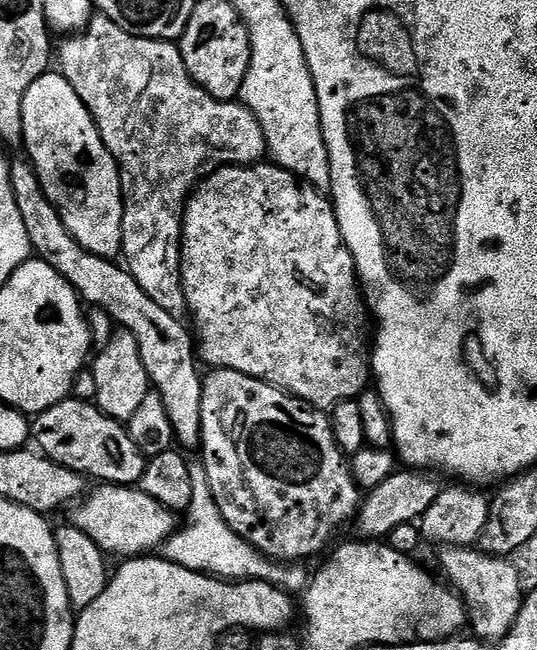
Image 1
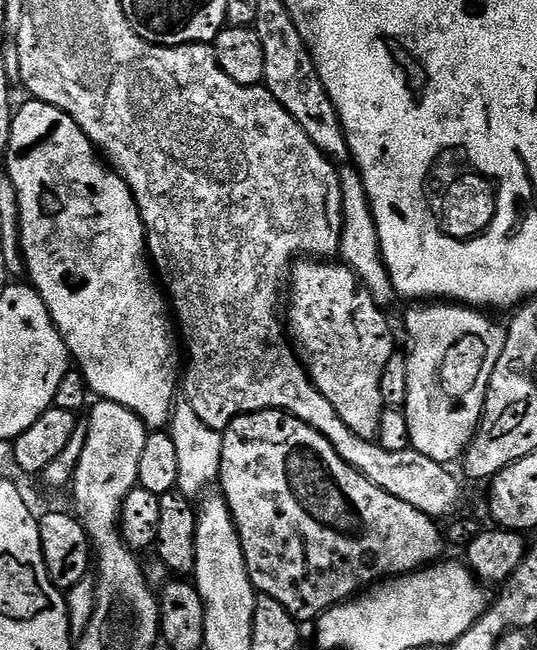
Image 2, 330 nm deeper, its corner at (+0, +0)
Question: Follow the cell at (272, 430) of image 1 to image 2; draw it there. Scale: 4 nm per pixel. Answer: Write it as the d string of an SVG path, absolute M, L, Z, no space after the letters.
M273 408L261 412L247 412L234 418L234 422L230 422L230 426L222 433L222 458L220 459L218 487L221 488L219 491L224 501L228 503L232 521L238 530L238 538L242 542L242 554L246 558L252 585L256 587L257 593L274 598L274 602L282 602L282 606L286 606L286 610L297 622L305 622L304 620L315 622L326 609L332 608L335 604L343 604L345 600L355 597L361 590L387 577L389 573L414 572L439 561L443 557L440 555L443 554L444 548L446 549L441 525L436 525L439 523L433 517L422 514L422 510L414 510L414 506L406 506L406 502L394 498L394 494L386 494L386 490L374 486L374 482L365 478L357 468L351 468L340 457L338 450L334 450L329 440L322 434L318 434L318 430L314 430L309 424L302 422L297 416L291 416L288 412L279 412Z

